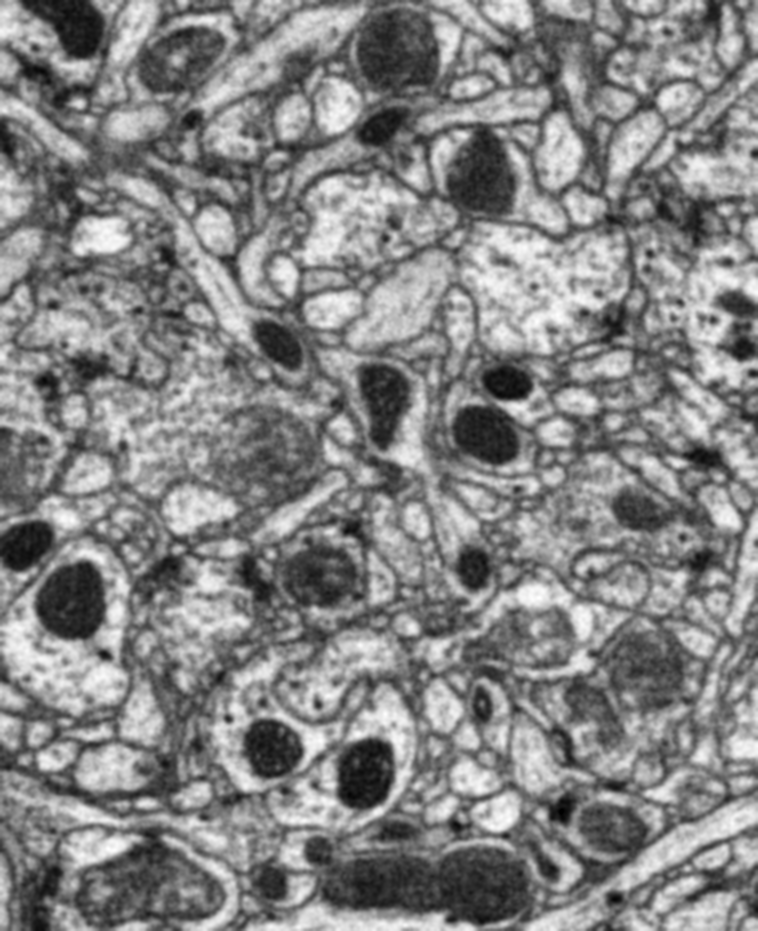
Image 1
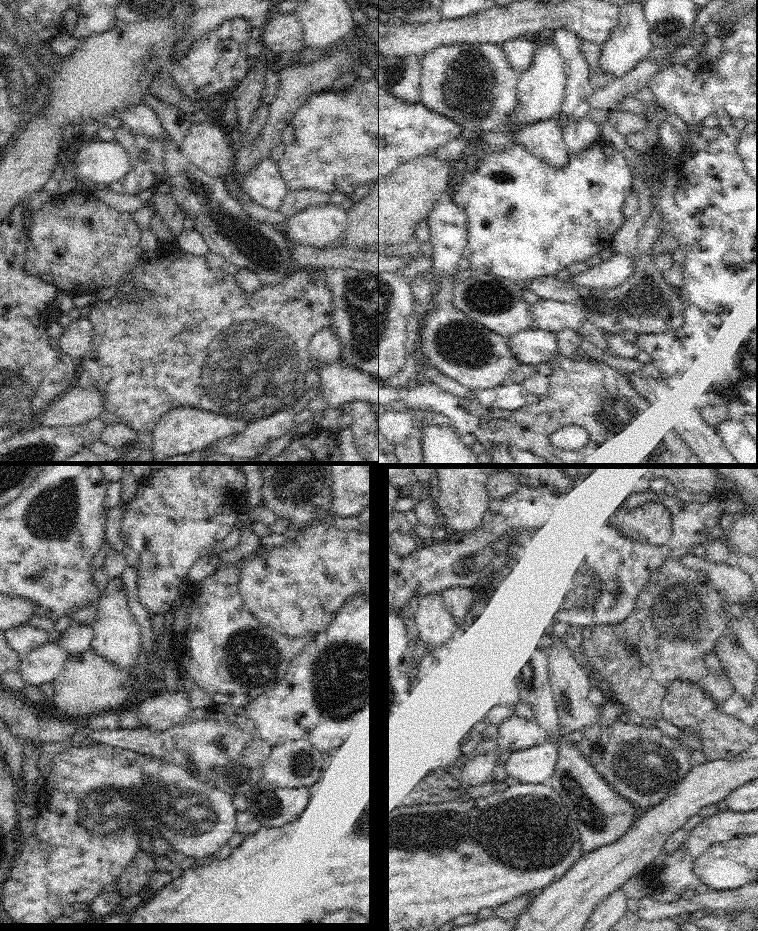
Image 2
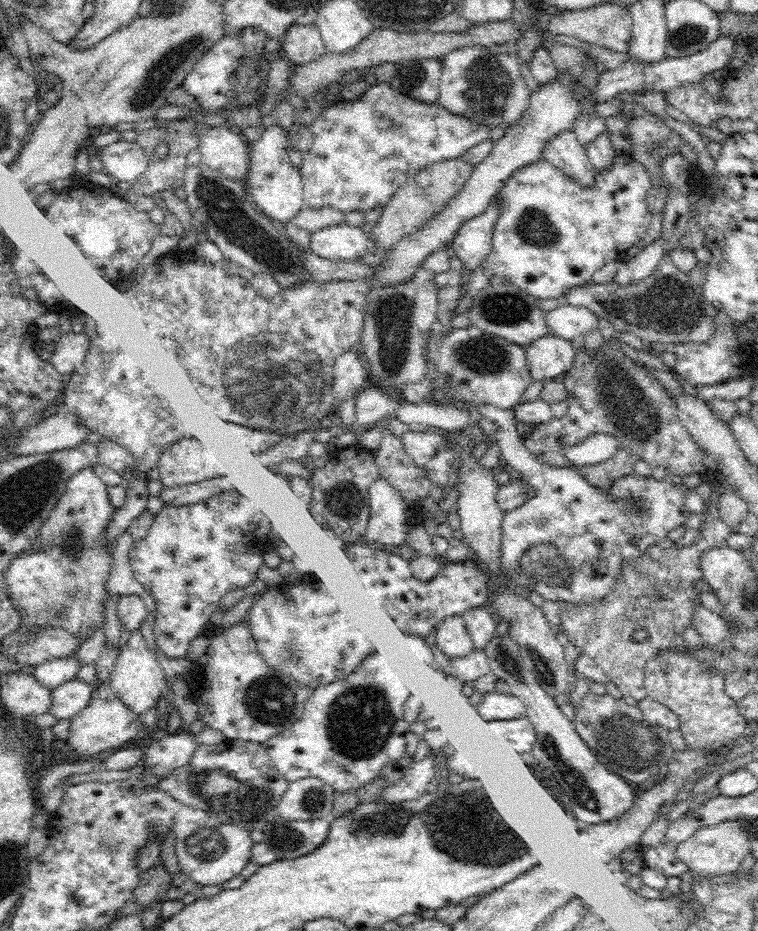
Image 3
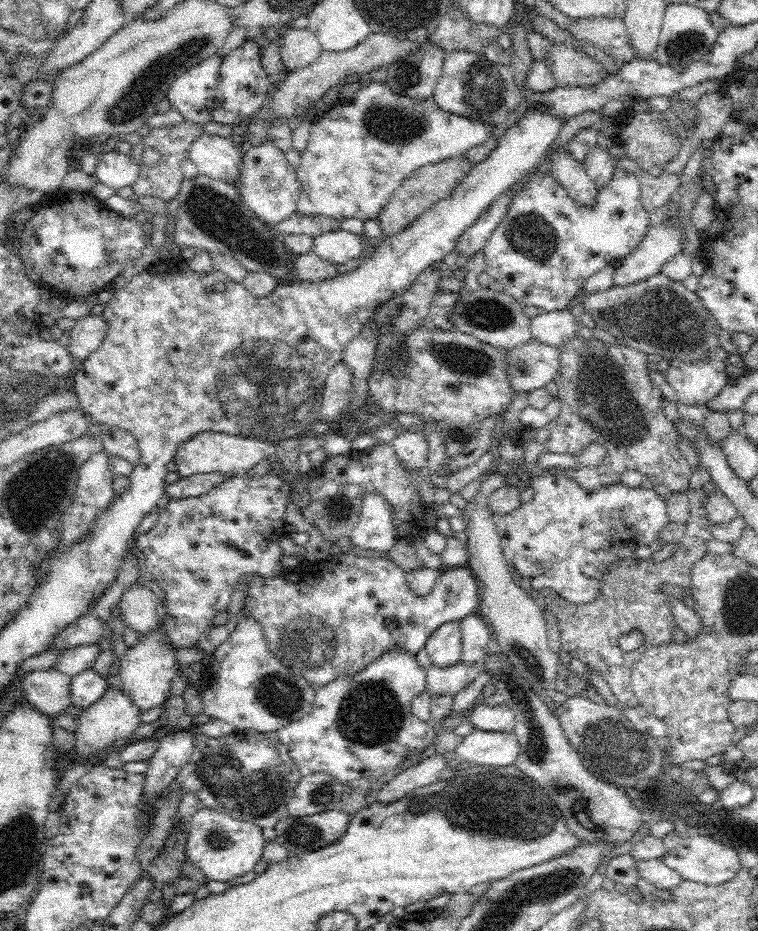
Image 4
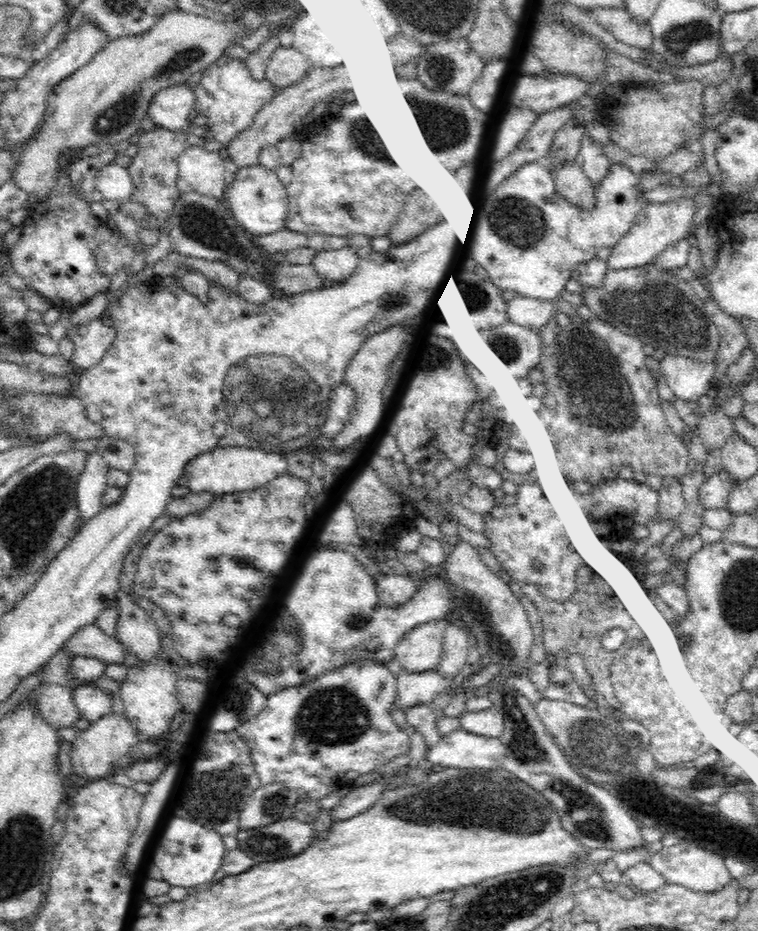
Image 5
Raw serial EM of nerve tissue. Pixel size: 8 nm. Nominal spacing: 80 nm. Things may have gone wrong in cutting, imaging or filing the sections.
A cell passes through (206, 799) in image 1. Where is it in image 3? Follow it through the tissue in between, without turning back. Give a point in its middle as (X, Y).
(174, 752)

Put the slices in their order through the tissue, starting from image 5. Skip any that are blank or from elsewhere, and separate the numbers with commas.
5, 4, 3, 2, 1

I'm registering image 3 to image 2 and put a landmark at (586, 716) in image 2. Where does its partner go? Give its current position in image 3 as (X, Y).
(567, 692)

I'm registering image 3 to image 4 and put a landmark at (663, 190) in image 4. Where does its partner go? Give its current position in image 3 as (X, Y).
(670, 184)

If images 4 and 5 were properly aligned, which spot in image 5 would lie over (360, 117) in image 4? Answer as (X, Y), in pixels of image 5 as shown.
(354, 133)

